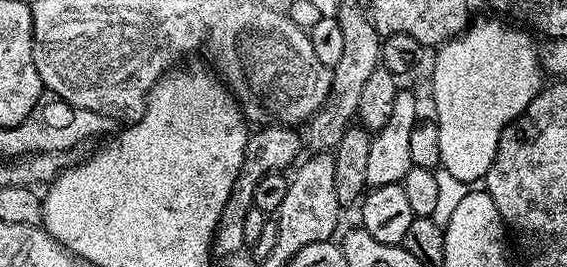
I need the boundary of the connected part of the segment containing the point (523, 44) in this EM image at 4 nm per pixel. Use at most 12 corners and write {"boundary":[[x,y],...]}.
{"boundary":[[472,20],[431,69],[439,164],[484,180],[541,88],[528,34]]}

